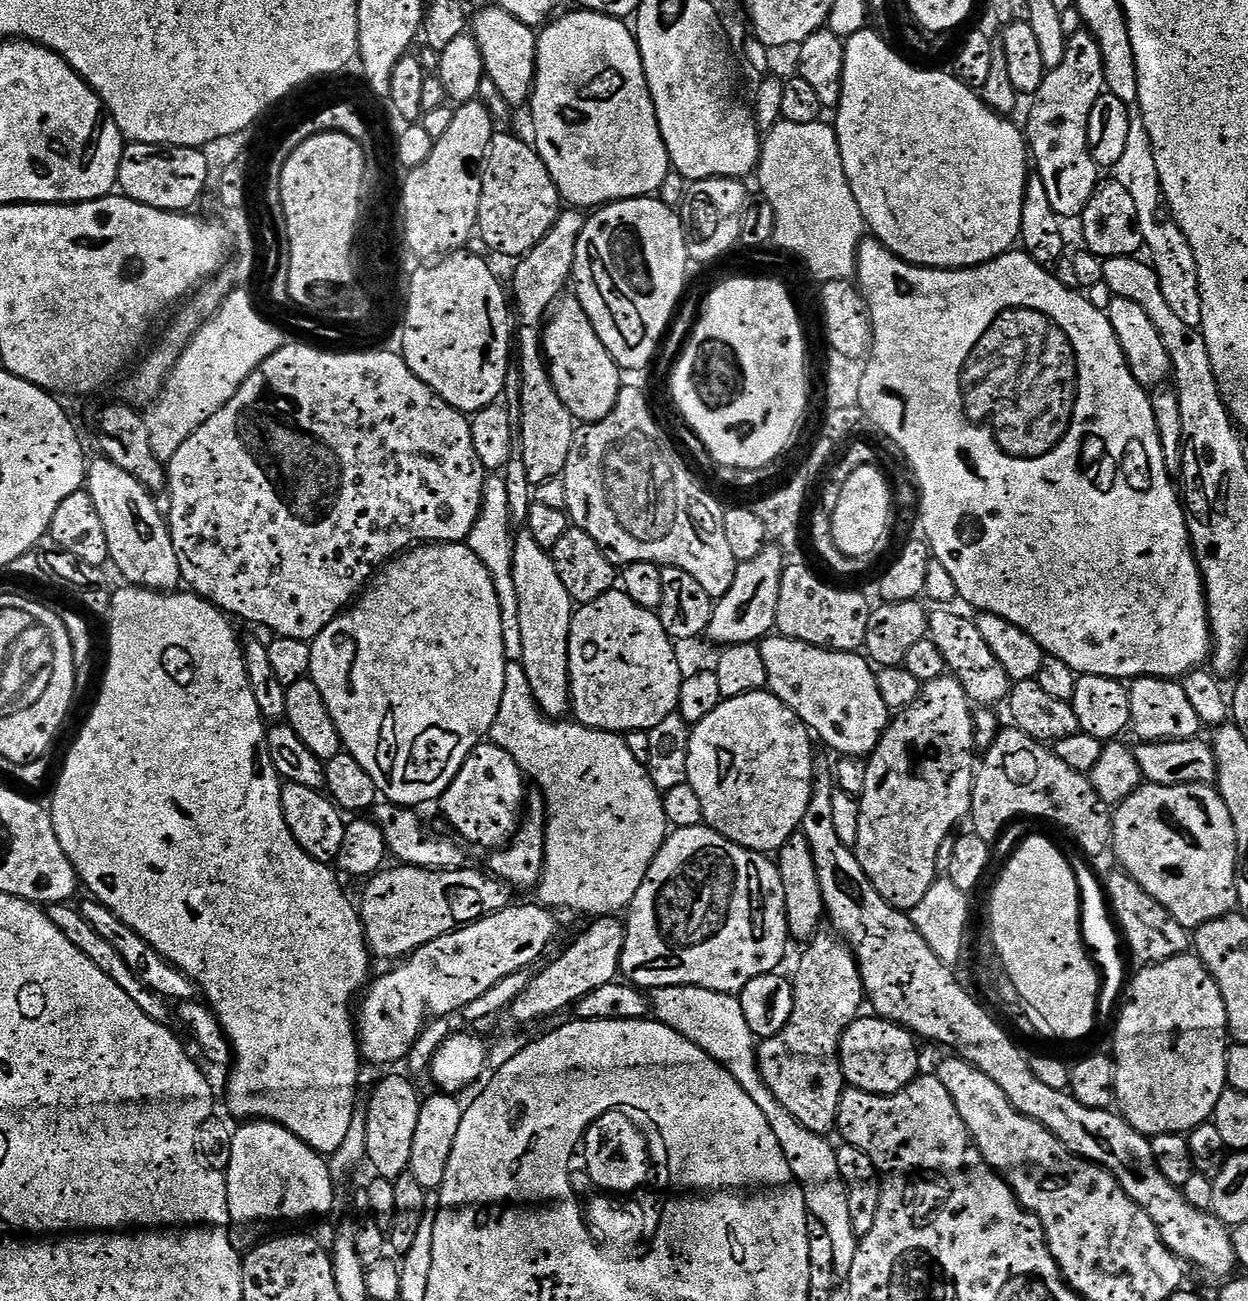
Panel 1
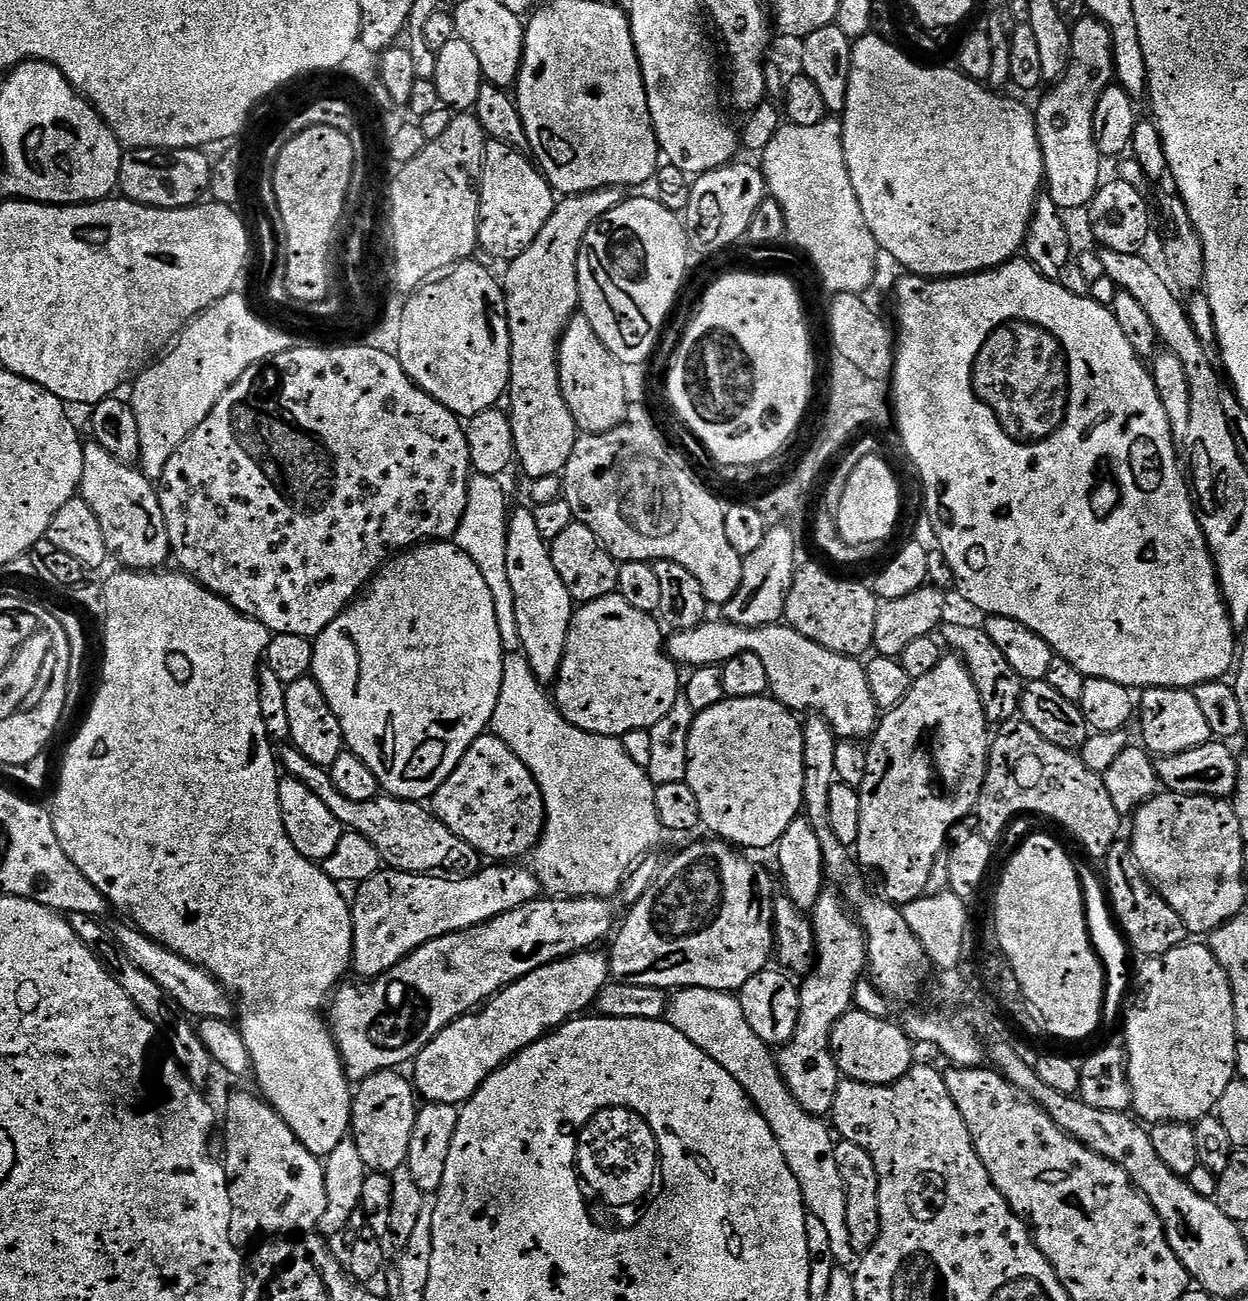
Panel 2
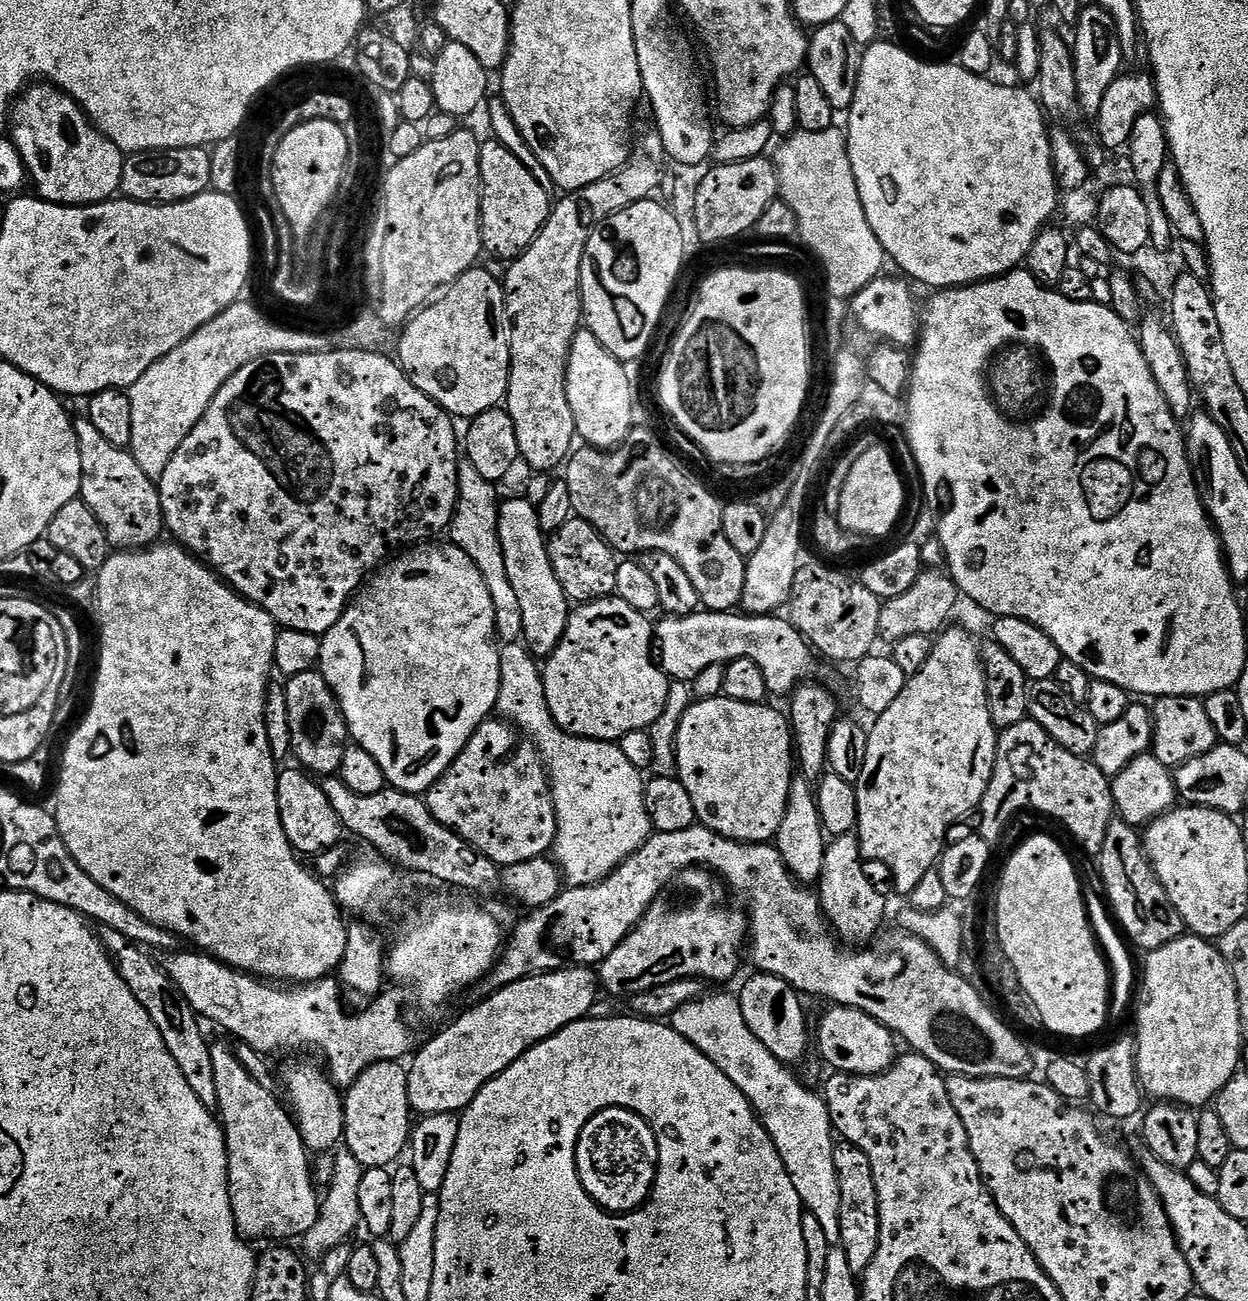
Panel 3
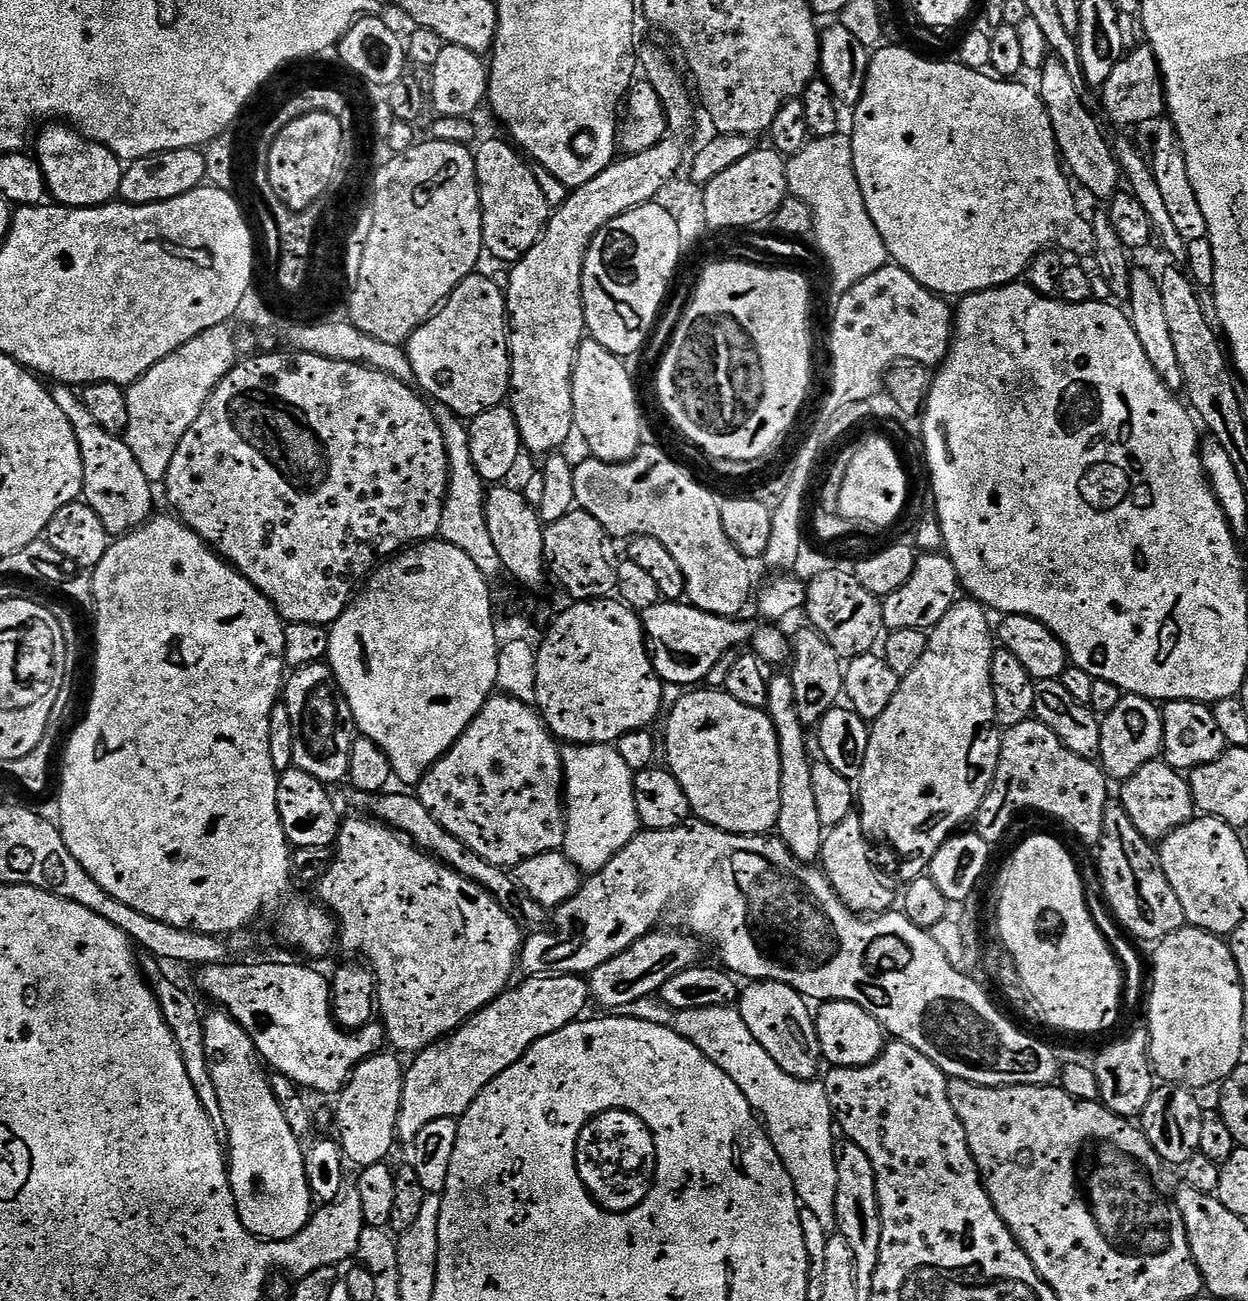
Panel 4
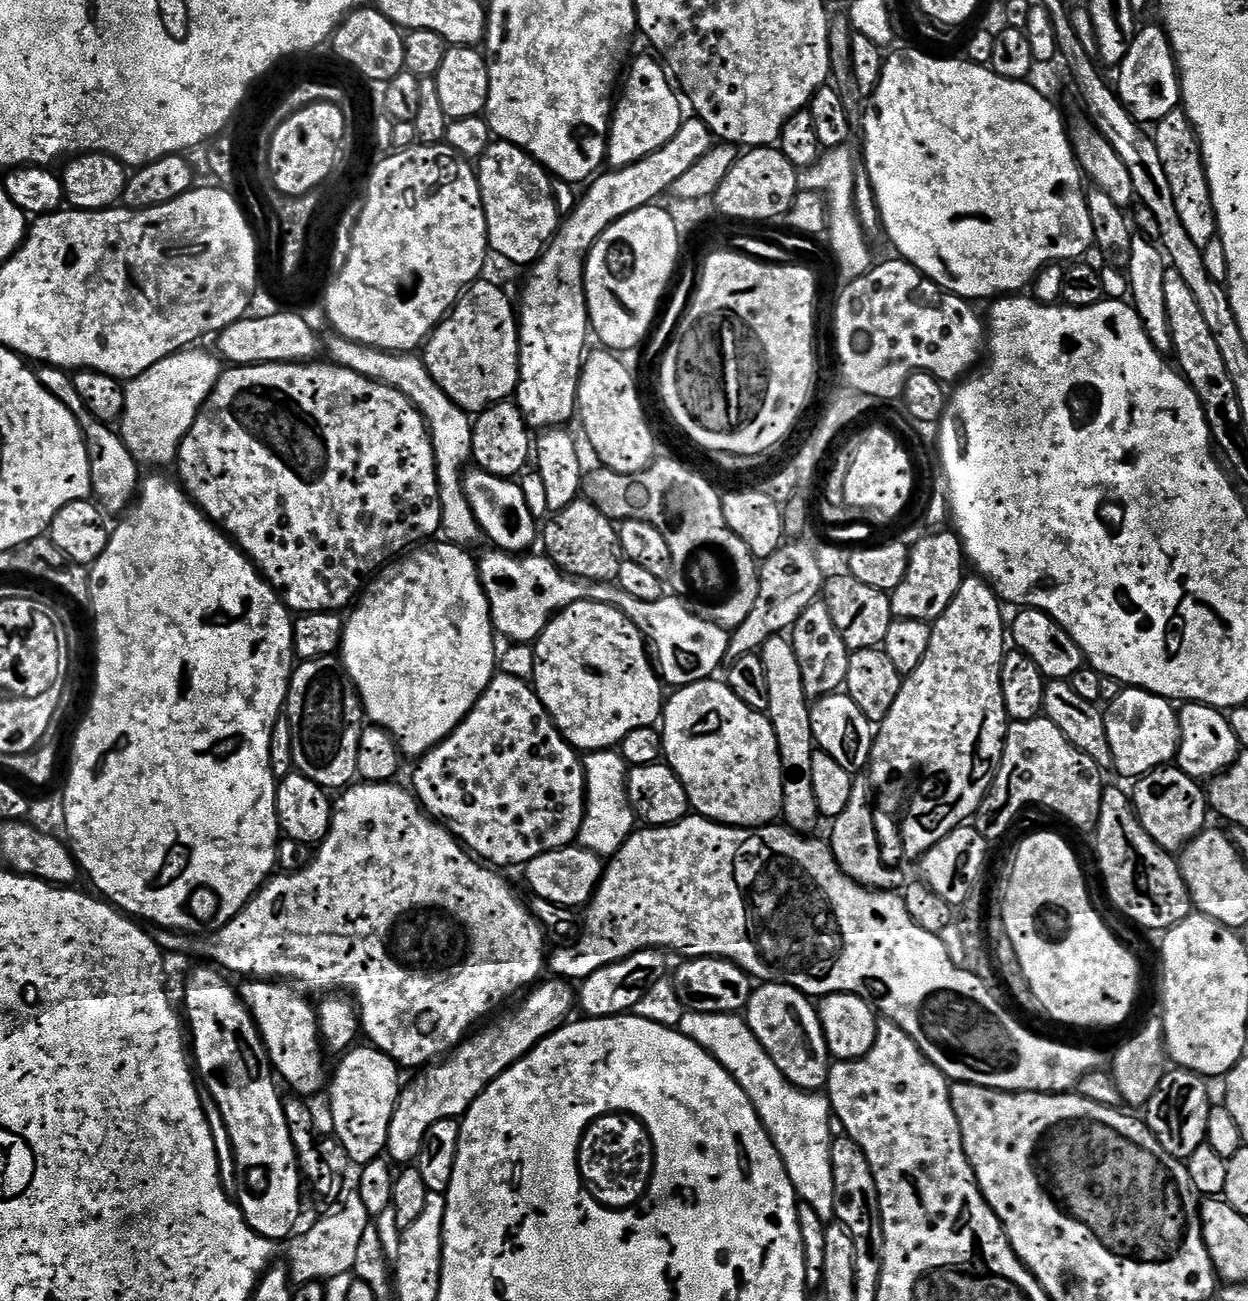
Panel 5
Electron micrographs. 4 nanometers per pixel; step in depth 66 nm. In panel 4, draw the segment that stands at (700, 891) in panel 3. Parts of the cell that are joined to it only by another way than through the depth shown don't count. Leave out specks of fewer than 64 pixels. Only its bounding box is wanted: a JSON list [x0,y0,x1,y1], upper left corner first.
[590,930,701,1010]

